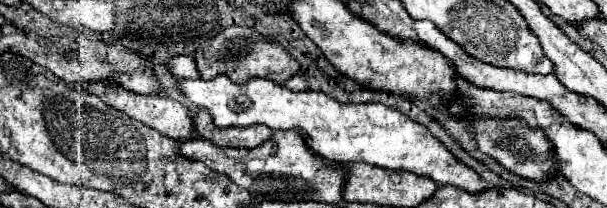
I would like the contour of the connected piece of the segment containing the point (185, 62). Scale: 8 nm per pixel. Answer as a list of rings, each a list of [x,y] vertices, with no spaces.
[[[175,56],[167,62],[167,70],[175,76],[175,78],[199,78],[197,72],[197,64],[191,56]]]

